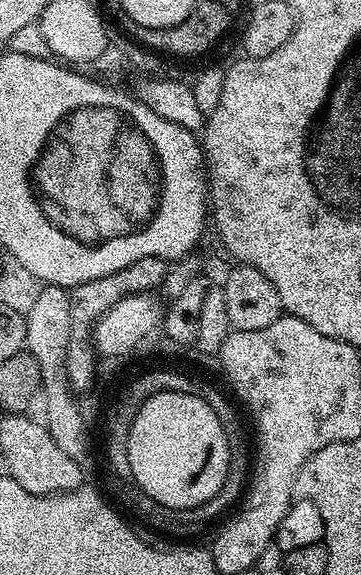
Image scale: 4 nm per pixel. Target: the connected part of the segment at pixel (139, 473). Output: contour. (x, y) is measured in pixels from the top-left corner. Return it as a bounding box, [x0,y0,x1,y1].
[131,392,228,505]

